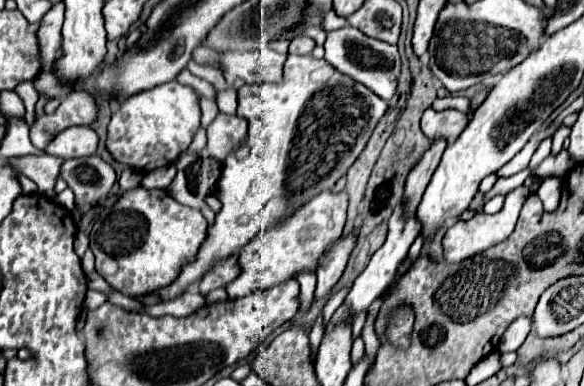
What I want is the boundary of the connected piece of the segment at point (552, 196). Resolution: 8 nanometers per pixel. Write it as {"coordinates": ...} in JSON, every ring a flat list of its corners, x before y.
{"coordinates":[[545,177,537,189,539,199,547,211,555,211,559,197,561,197,561,179,559,177]]}

